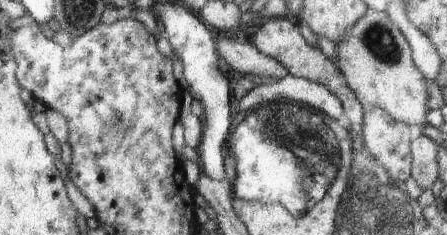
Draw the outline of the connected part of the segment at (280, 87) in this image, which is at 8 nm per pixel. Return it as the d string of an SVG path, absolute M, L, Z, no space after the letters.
M288 74L279 81L256 85L252 92L244 95L240 101L240 110L250 110L258 102L275 99L294 99L297 103L308 104L316 111L331 116L334 120L343 120L341 100L320 83L293 77Z

